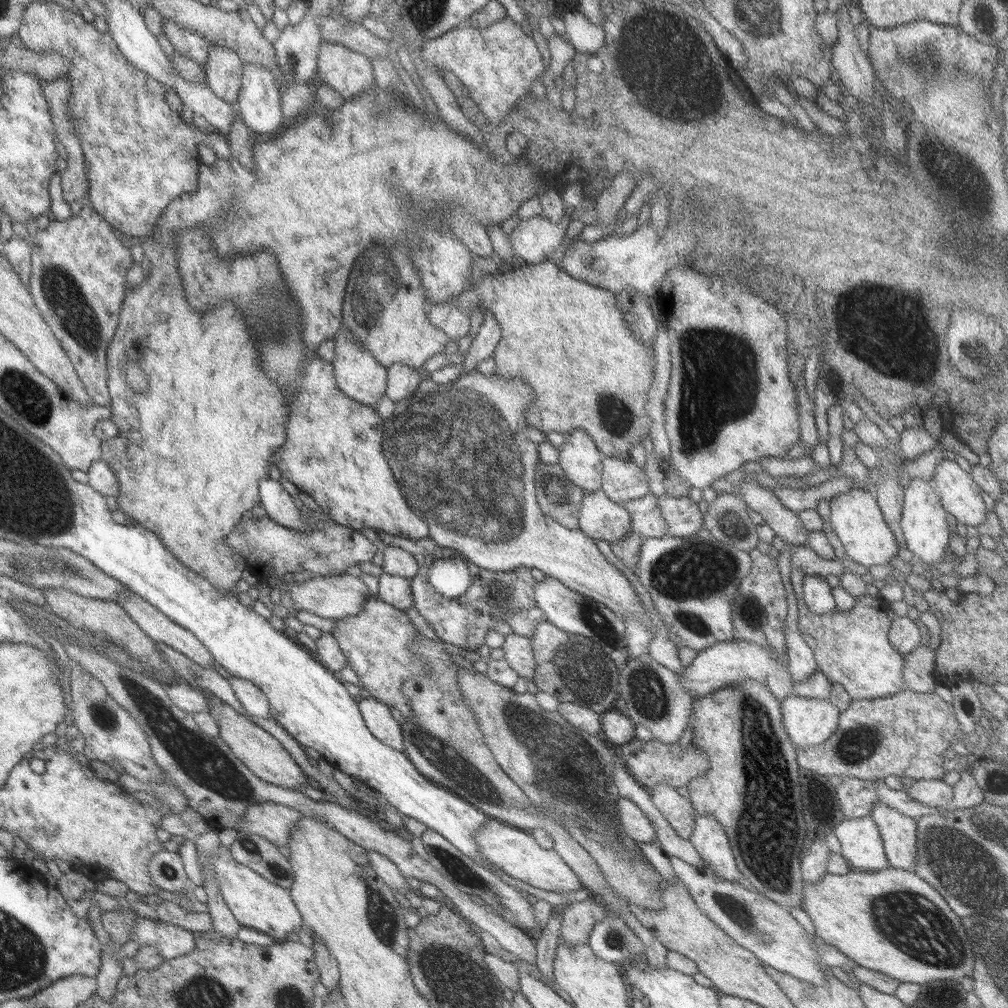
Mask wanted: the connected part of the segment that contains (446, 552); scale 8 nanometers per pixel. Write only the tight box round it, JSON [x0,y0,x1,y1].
[377,532,536,652]

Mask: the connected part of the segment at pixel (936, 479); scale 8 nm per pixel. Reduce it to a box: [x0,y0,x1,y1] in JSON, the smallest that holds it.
[931,459,987,526]

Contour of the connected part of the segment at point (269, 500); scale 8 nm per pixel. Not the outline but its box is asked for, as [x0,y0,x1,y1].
[258,478,309,533]

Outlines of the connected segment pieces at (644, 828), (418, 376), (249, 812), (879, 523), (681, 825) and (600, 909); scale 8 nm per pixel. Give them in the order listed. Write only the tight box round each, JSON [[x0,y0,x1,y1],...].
[[616,798,657,844],[386,364,425,404],[236,802,301,846],[828,487,898,567],[648,784,695,840],[560,895,607,945]]

